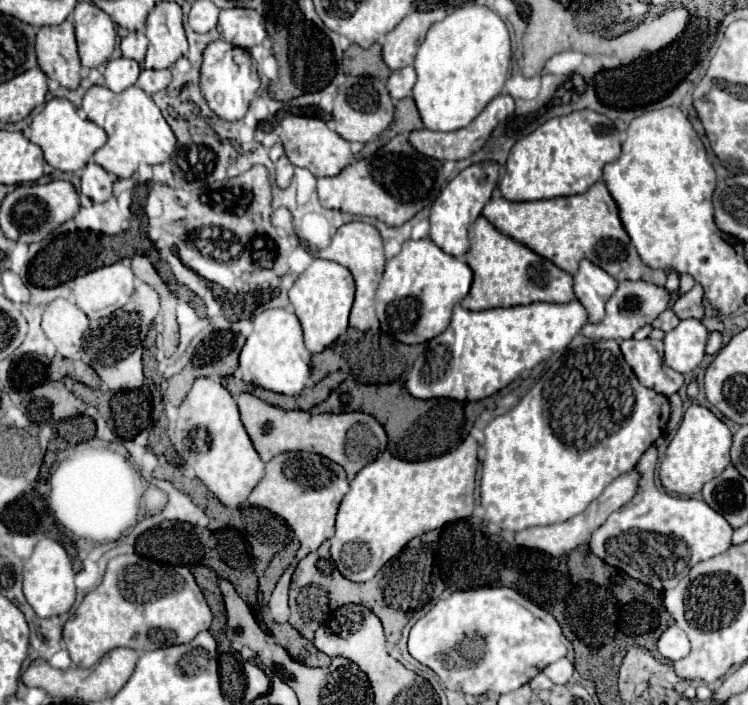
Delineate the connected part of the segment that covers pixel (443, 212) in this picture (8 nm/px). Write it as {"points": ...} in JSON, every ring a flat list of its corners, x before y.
{"points":[[486,160,486,162,478,162,478,164,464,168,454,180,448,182,448,186,434,200,432,212,430,212,430,238,436,246,440,246,444,252,456,258,468,252,470,248,468,228,480,216,484,204,490,200,492,190,498,184,498,174,500,174,498,162]]}

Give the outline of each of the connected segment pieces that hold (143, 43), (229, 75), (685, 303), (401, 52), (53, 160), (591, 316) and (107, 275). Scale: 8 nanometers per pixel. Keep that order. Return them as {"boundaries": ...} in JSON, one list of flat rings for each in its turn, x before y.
{"boundaries":[[[130,32,126,38,122,38,120,42,122,48,122,56,124,58,132,58,136,62,142,62,146,56,146,48,148,48,148,38,144,32]],[[214,40,204,50,204,62,202,62,202,76,200,76,200,88,202,94,210,106,210,110,220,116,222,120,238,120,246,114,250,100,256,96,256,90,260,86,260,78,256,72,256,64,252,56,236,48,224,40]],[[696,284,690,292,686,292,682,298,678,298,672,306,672,310,678,314,678,318,704,318,704,288,702,284]],[[444,8,428,10,428,12,412,12,408,14,384,40,382,56,390,70,398,70,414,62,414,56,426,38,426,32,432,24,446,18]],[[52,98,46,102,44,110,34,116,30,124,30,140,42,148,44,158,50,166,62,170,62,172,76,172,86,166,90,156,104,146,106,132,98,128,92,120,82,118,76,110,76,106,66,98]],[[590,260,580,262,580,270,574,276,574,294,588,310,588,322,600,322,604,316,604,304,614,294,618,282,592,264]],[[114,262,110,266,102,266,102,268,96,268,96,270,84,274,84,276,74,278,72,280,72,294,76,298,76,304,84,310,84,314,88,318,86,331,90,330,90,328,96,328,103,318,114,314,116,310,122,308,129,300,132,292,136,292,138,282,146,284,136,274,132,274,132,268,126,266,124,262]]]}

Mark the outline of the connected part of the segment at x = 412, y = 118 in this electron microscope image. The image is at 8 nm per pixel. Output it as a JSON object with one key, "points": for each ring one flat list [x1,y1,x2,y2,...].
{"points":[[402,98,396,102,396,114,394,122,390,124,392,134,402,134,402,132,412,132,422,128,422,118,418,114,418,108,412,98]]}

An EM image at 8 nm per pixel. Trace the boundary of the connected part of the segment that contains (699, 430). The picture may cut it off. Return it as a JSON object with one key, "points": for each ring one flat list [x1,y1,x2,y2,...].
{"points":[[692,404,684,412,684,420,666,448,666,456,660,464,660,480,668,492,676,494,696,494,702,486,716,478,730,464,730,444,732,432,728,426,716,418,708,408]]}

